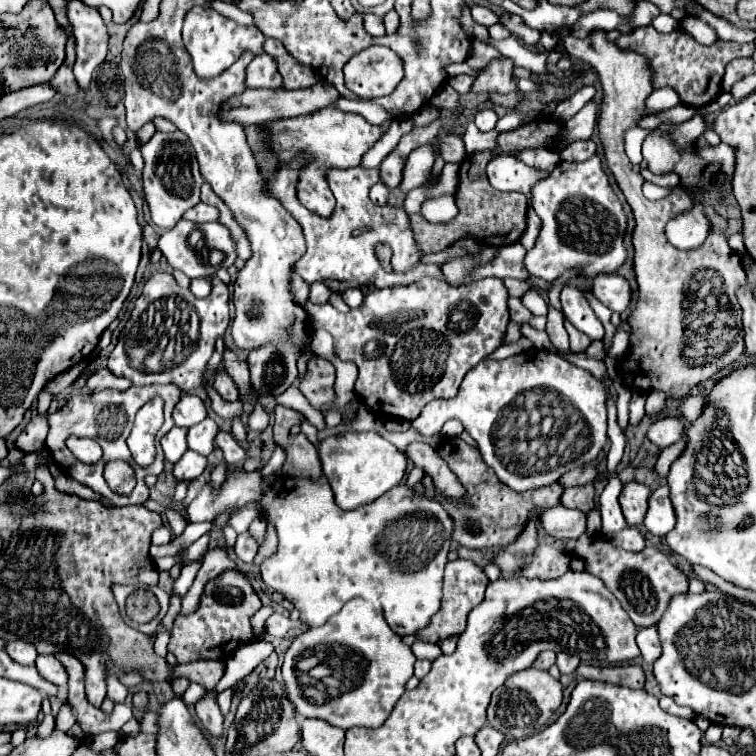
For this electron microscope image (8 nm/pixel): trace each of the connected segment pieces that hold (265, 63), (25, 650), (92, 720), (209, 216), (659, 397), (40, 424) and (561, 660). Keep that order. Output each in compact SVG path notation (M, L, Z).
M269 54L255 56L245 72L245 86L247 88L269 88L269 90L281 90L283 80L277 72L277 64Z
M15 640L15 642L7 642L5 644L5 652L11 654L11 658L23 666L33 666L35 658L37 658L37 650L35 646L31 646L29 642L23 640Z
M55 654L57 660L65 666L67 674L69 674L69 696L67 702L73 706L75 716L77 716L77 724L85 734L97 736L101 732L113 730L119 732L121 726L131 720L131 708L127 704L115 704L115 710L111 716L107 716L101 708L95 708L87 702L85 698L85 686L83 686L83 664L71 656L71 654Z
M199 202L197 206L193 206L191 210L187 210L185 214L183 214L183 218L185 220L189 220L189 222L215 222L217 218L219 218L219 214L217 214L219 210L215 208L215 206L209 206L209 204L203 204L203 202Z
M651 392L651 402L647 402L645 410L647 414L653 414L653 412L661 412L663 406L665 406L665 400L667 396L665 394L659 394L659 392Z
M39 414L36 415L25 426L25 430L19 434L19 438L15 440L15 448L19 448L21 452L37 452L37 450L41 450L45 446L47 430L49 430L47 418Z
M561 652L561 654L557 654L557 666L559 666L561 674L571 674L579 666L579 658Z

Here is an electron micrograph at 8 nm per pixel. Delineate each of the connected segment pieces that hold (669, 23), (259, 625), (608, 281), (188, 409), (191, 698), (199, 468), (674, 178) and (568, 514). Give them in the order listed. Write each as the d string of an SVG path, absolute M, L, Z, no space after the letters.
M657 16L653 20L653 26L659 30L659 32L673 32L673 30L679 30L679 24L671 18L671 16Z
M263 606L263 608L253 616L251 624L253 624L253 630L255 630L257 638L263 638L263 634L265 634L265 620L267 620L273 612L275 612L275 610L273 610L271 606Z
M599 274L593 278L593 294L609 310L621 314L631 298L631 286L623 276Z
M183 394L173 410L175 426L183 426L183 428L189 428L189 426L201 422L205 416L207 416L207 410L205 410L203 400L193 394Z
M191 684L187 688L187 692L183 694L183 700L187 706L195 706L199 700L203 700L207 696L207 688L203 688L201 684Z
M187 450L181 456L181 460L173 466L173 476L175 480L195 480L205 470L205 466L207 466L205 456Z
M641 169L640 174L645 179L661 187L677 187L680 184L680 178L675 173L667 174L665 176L655 175L650 170Z
M551 506L539 514L539 522L553 538L579 538L587 530L585 514L563 506Z

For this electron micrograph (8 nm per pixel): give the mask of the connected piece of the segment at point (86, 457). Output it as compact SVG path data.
M67 440L67 448L73 452L73 456L85 464L97 462L101 456L99 444L95 440Z

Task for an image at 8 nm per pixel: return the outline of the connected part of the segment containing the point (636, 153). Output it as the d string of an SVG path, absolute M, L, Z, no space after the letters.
M631 128L623 136L623 140L625 140L625 152L627 152L629 160L635 162L635 164L641 162L641 144L643 144L643 140L645 140L647 134L649 132L643 130L643 128Z

